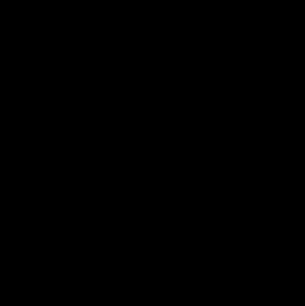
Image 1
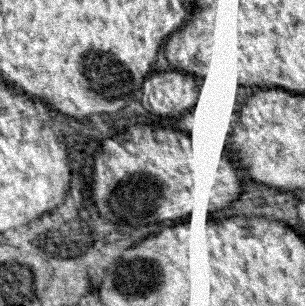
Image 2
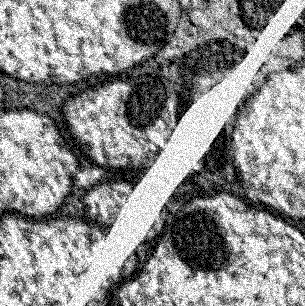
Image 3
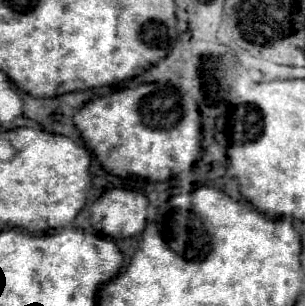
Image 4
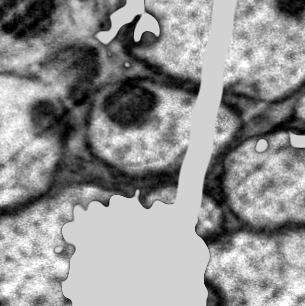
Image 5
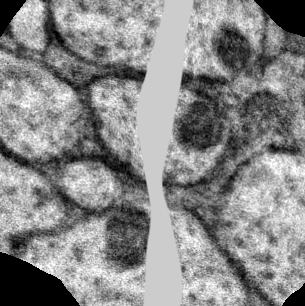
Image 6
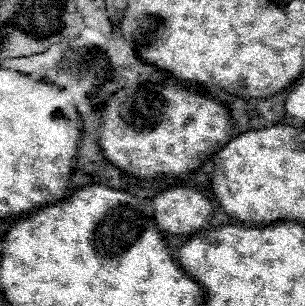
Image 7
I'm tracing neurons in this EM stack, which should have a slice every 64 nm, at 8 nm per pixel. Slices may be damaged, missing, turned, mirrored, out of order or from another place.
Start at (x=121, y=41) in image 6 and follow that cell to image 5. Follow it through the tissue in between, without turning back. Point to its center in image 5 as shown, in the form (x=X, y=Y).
(x=201, y=22)

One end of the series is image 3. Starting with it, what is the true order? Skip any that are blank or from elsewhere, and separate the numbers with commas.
3, 2, 6, 7, 5, 4

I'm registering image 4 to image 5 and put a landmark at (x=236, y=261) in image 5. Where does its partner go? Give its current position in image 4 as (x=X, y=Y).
(x=80, y=257)

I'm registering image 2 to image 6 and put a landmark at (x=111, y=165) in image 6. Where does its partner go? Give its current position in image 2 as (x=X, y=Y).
(x=164, y=119)

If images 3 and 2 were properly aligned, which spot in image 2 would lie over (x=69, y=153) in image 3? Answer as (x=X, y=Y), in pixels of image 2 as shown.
(x=241, y=146)

